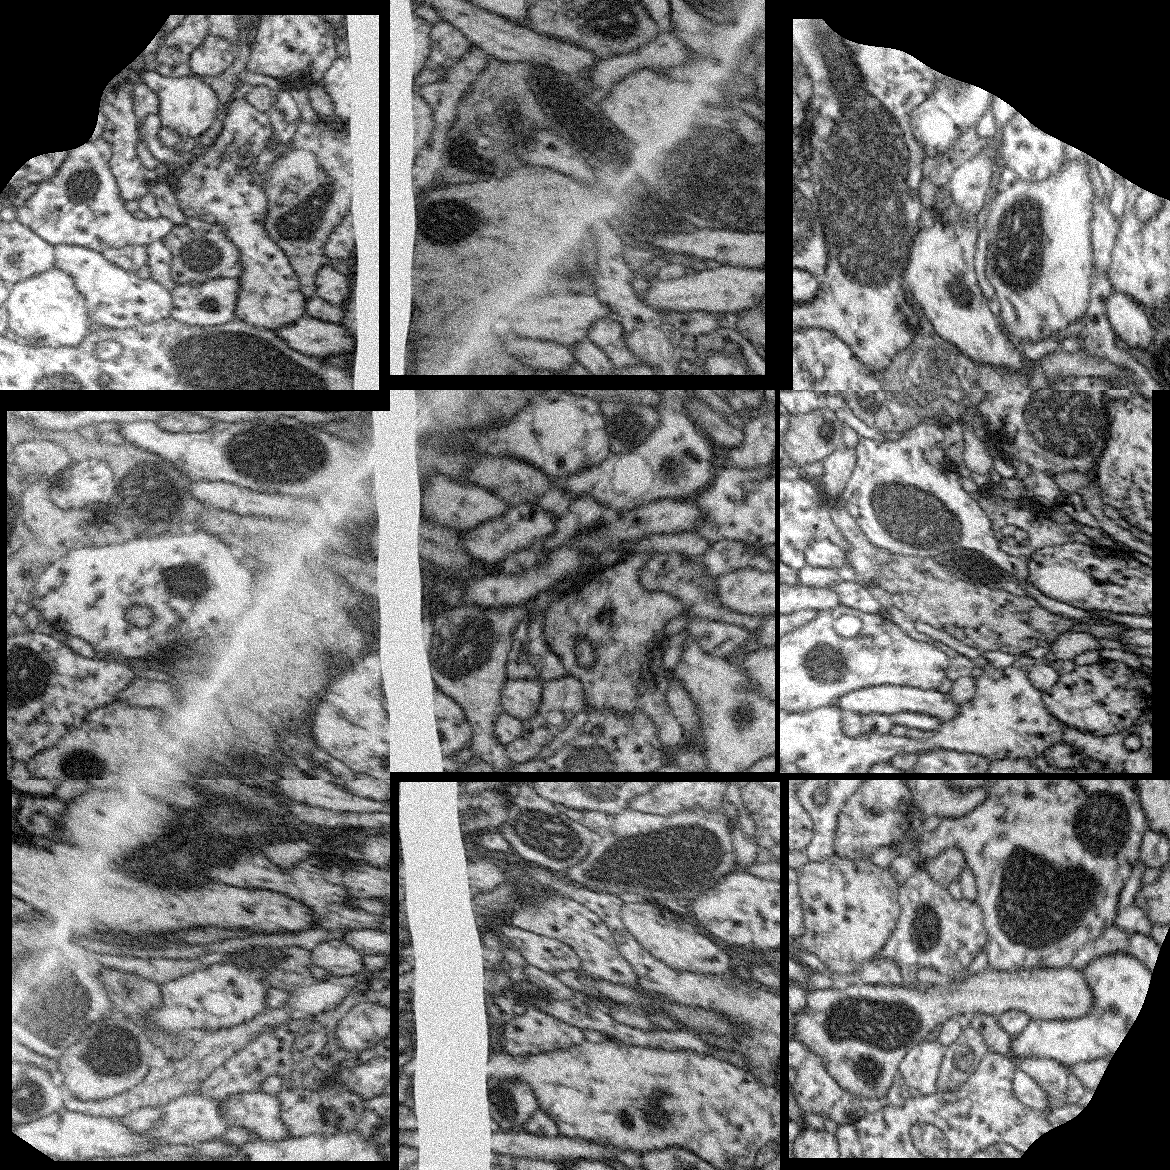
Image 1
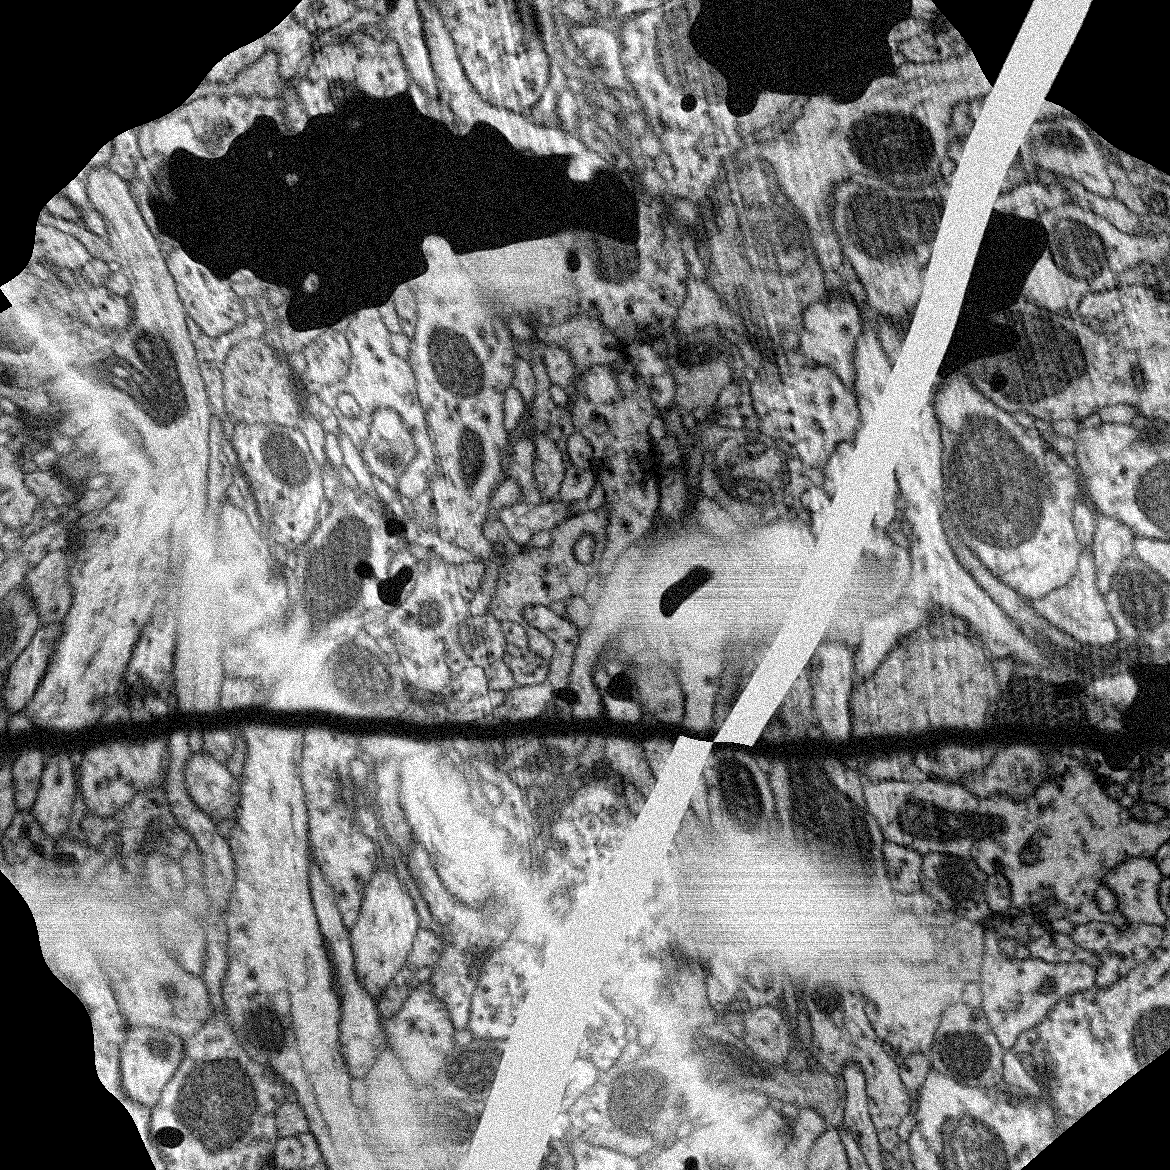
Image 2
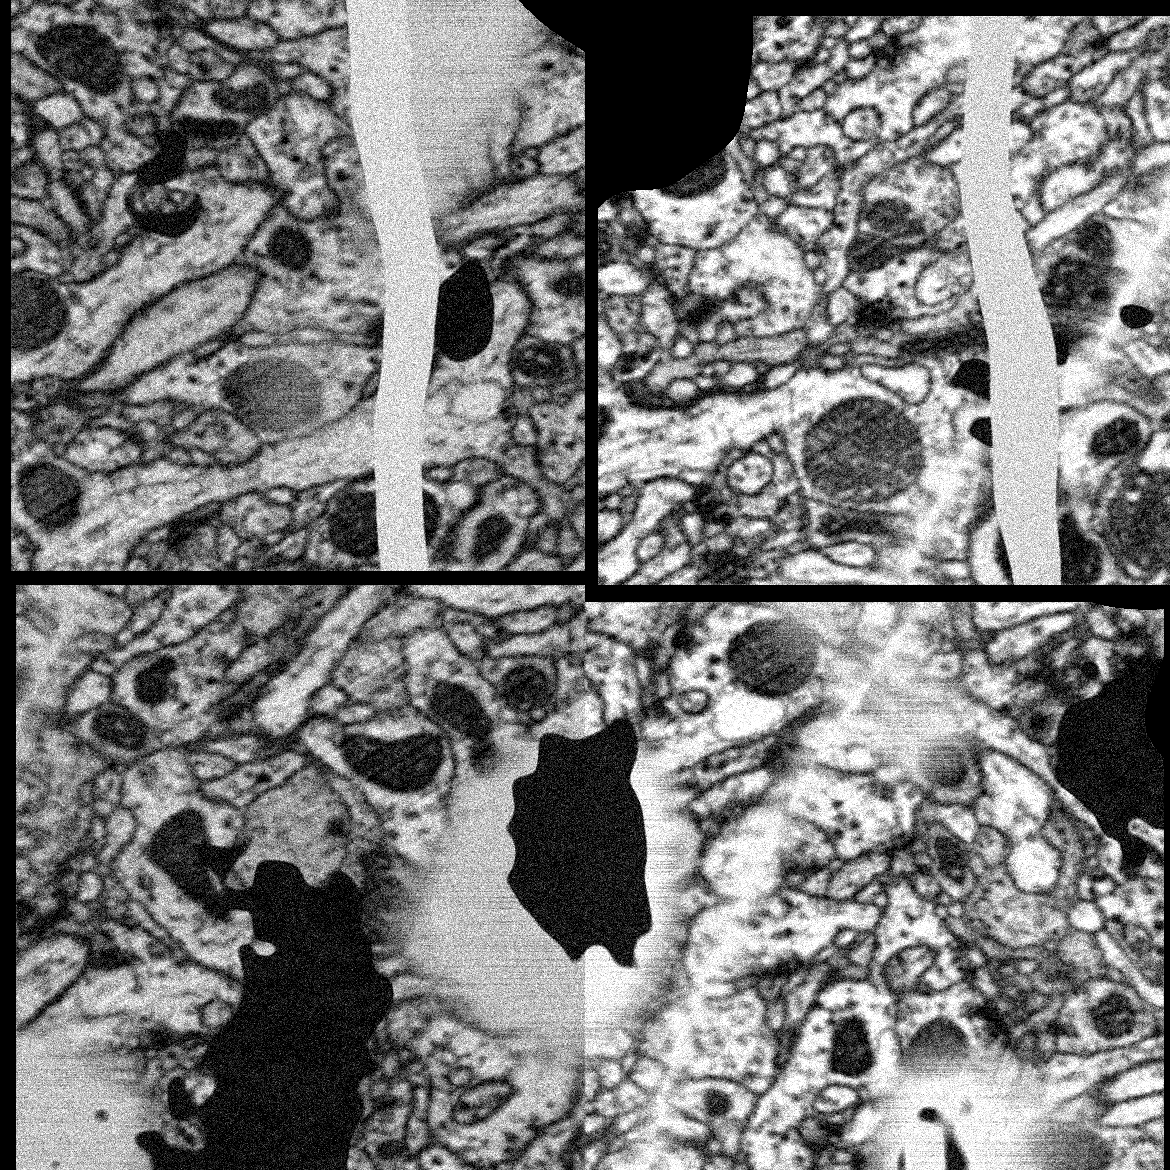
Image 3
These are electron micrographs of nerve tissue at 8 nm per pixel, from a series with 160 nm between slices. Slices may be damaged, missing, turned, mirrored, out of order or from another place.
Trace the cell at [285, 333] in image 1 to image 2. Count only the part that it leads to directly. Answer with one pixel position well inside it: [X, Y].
[832, 668]

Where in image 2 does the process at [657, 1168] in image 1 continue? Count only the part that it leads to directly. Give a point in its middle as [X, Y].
[48, 576]

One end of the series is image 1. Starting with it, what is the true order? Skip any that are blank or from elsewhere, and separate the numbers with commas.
1, 2, 3

